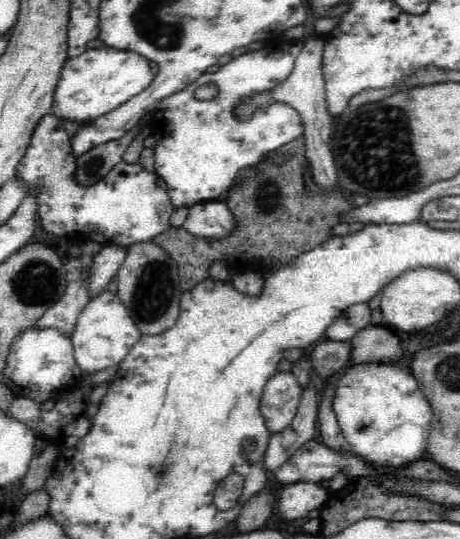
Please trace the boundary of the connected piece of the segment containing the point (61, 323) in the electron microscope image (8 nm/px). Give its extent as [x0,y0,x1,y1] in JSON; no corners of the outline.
[35,253,93,337]

